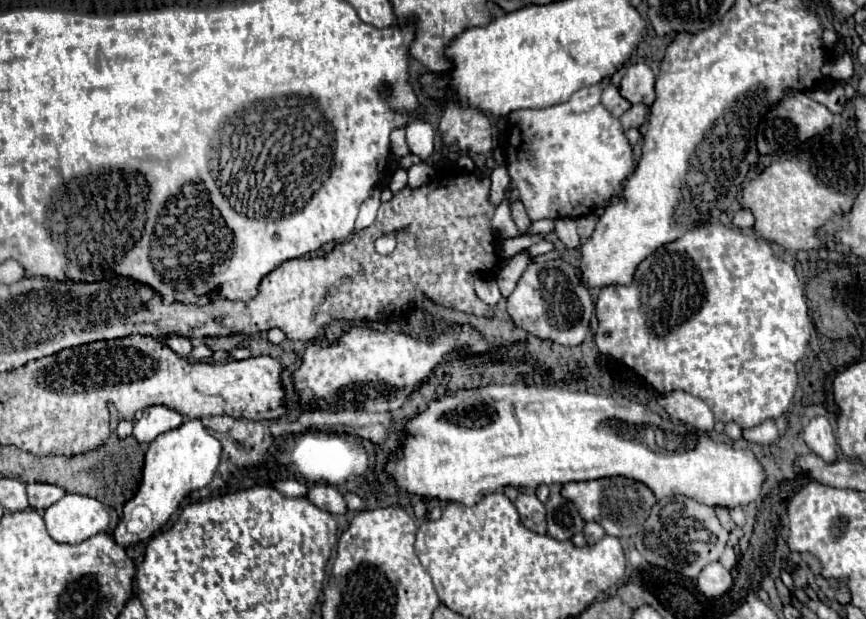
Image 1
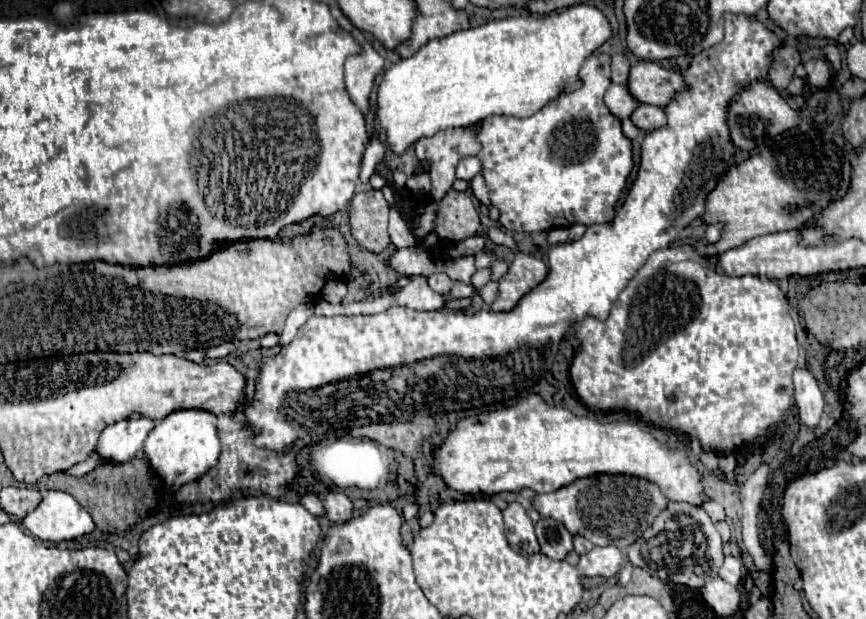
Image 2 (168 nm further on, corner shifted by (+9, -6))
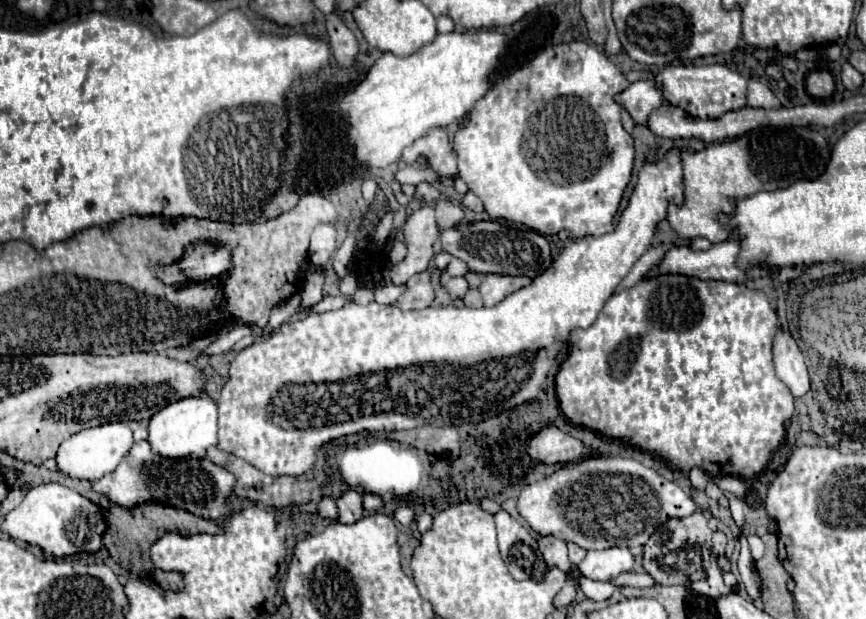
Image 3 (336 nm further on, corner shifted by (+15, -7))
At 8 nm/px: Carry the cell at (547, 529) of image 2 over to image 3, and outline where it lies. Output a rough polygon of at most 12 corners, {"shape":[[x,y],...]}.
{"shape":[[544,535],[538,539],[548,565],[570,569],[566,541]]}

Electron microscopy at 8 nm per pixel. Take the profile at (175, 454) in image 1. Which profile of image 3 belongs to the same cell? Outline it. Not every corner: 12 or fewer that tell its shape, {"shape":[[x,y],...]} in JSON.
{"shape":[[174,401],[152,415],[148,443],[168,459],[216,445],[216,401]]}

